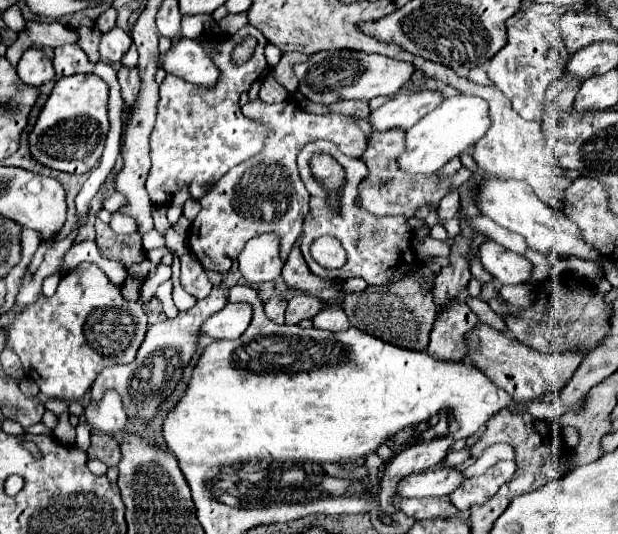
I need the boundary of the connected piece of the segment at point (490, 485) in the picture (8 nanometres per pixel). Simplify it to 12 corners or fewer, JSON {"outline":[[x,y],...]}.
{"outline":[[499,461],[483,475],[465,479],[449,499],[459,511],[489,501],[515,473]]}

